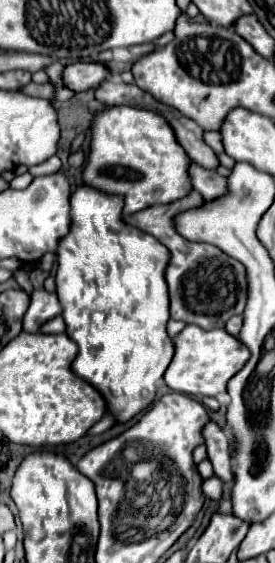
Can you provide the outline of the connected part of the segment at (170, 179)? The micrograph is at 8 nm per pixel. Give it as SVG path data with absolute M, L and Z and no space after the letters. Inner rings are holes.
M110 107L100 115L96 115L92 123L92 147L88 165L84 169L84 183L94 185L106 193L124 195L124 215L128 217L150 205L166 205L186 197L192 191L192 181L188 171L190 165L192 159L188 157L186 149L176 141L172 125L168 125L168 121L162 115L134 107Z

